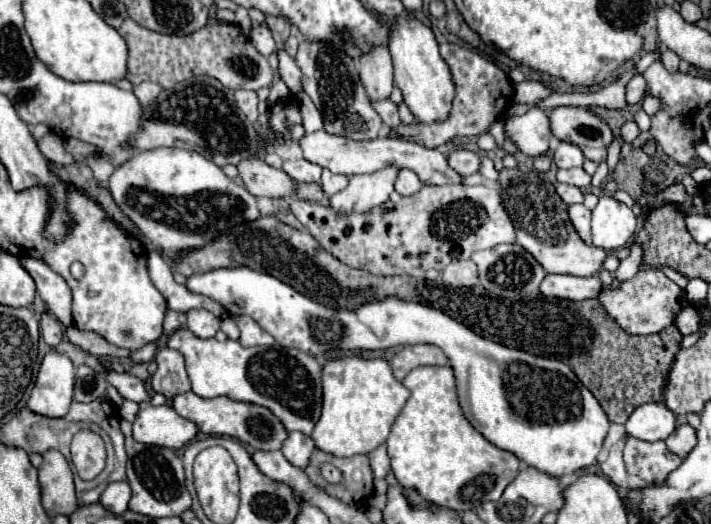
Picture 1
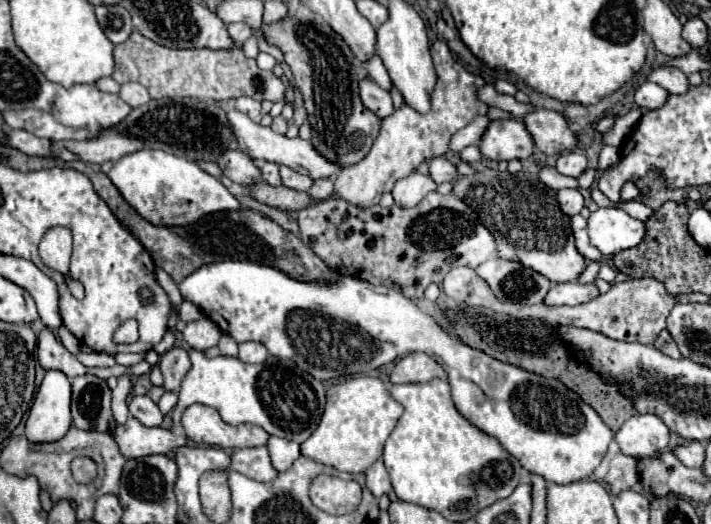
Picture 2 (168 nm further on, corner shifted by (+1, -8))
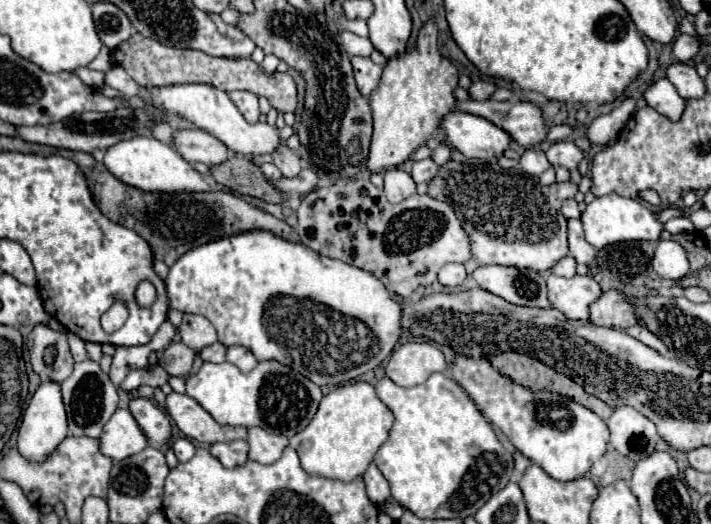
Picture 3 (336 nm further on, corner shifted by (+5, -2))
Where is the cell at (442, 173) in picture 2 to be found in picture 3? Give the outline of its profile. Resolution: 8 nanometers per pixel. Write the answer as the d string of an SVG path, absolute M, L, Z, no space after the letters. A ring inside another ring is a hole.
M427 158L427 160L413 164L411 176L413 176L415 182L429 182L431 176L435 176L435 172L437 172L437 164L431 158Z

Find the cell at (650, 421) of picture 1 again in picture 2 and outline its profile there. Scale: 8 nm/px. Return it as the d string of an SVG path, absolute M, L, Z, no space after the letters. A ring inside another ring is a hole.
M655 414L631 416L615 434L621 452L633 458L655 456L669 444L669 428Z

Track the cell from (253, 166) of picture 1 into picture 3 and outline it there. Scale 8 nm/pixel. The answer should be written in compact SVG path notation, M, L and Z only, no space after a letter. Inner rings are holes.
M199 128L175 130L173 146L191 164L203 162L207 166L215 166L227 160L227 146L221 140L215 140L215 136Z

